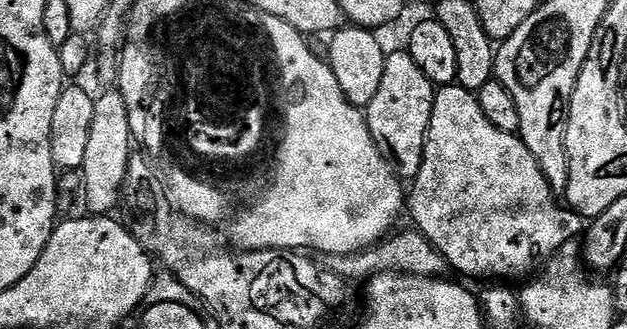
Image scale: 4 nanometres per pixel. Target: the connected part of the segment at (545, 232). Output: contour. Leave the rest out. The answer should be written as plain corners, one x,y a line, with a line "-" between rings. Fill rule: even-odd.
459,85
441,87
434,97
422,169
411,180
406,211
416,222
415,230
432,242
453,272
472,279
488,279
484,281
516,281
512,279
531,276
567,243
579,240
586,227
585,220
558,198
550,181
546,181
546,173
534,161
534,153
526,149
520,136
494,129
475,94

